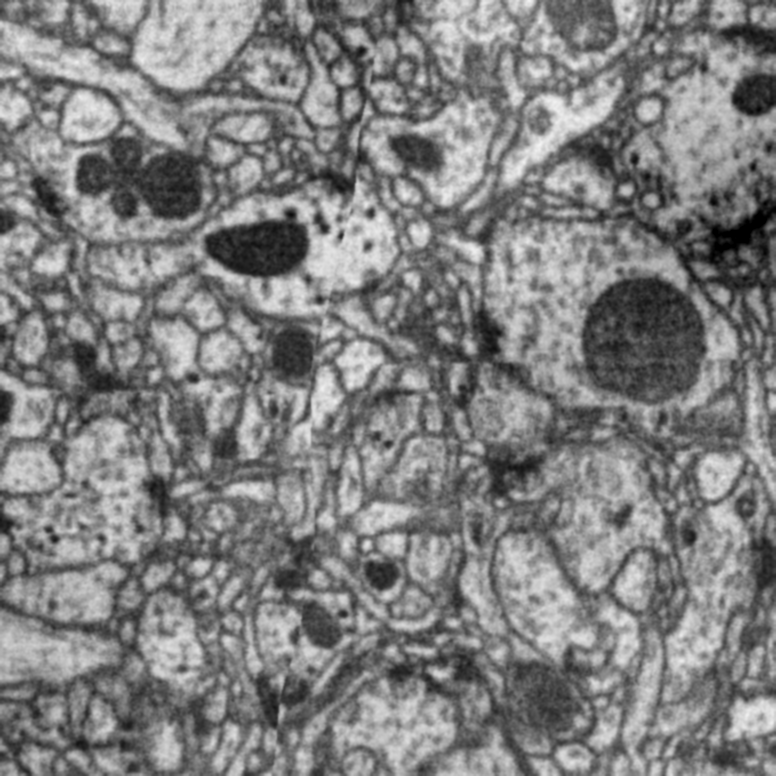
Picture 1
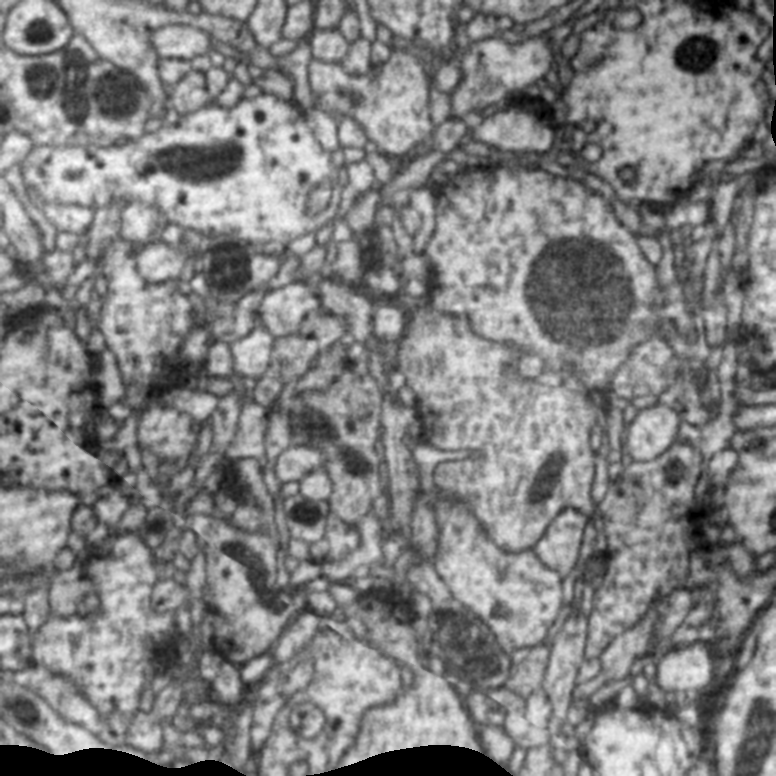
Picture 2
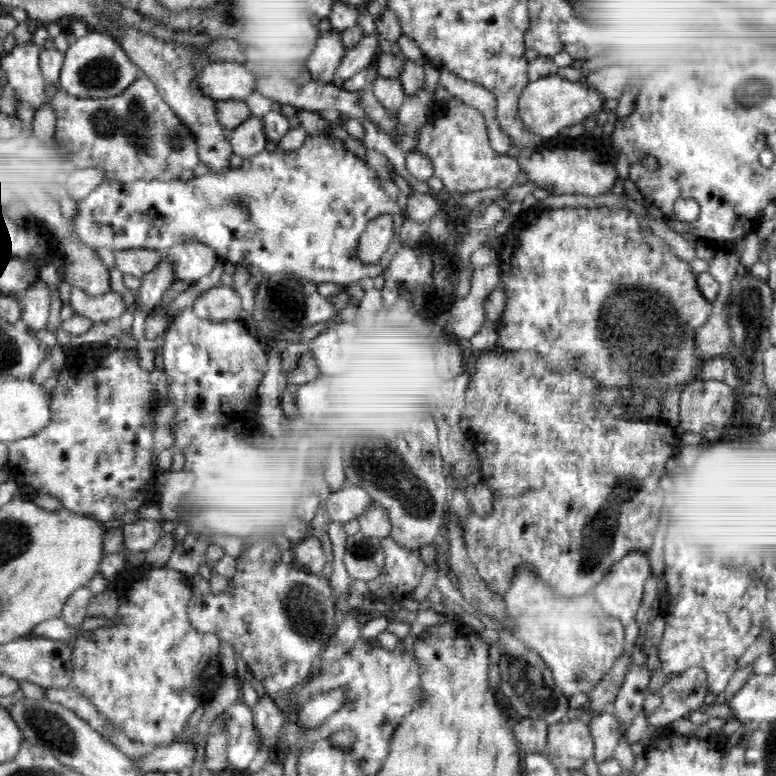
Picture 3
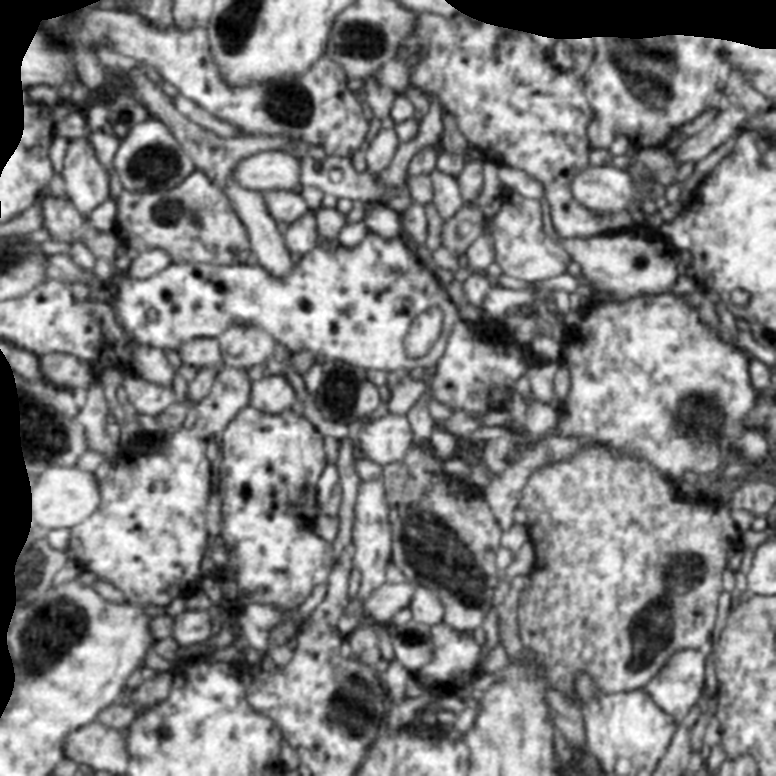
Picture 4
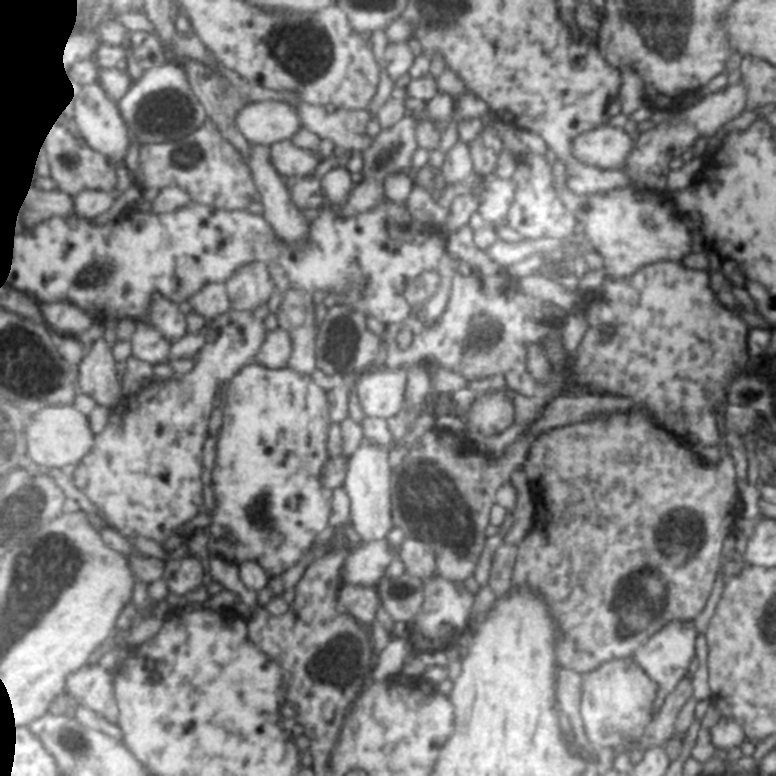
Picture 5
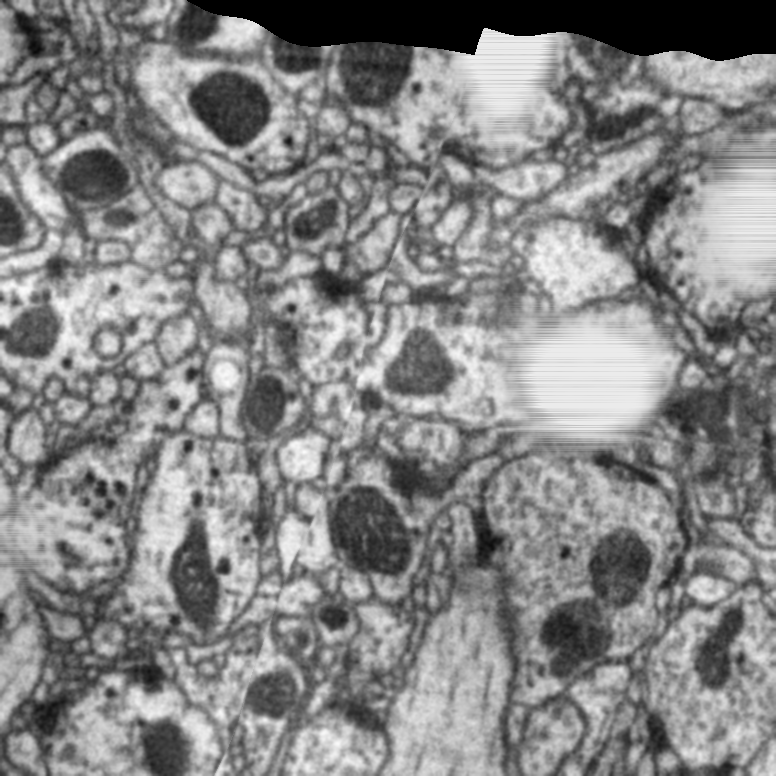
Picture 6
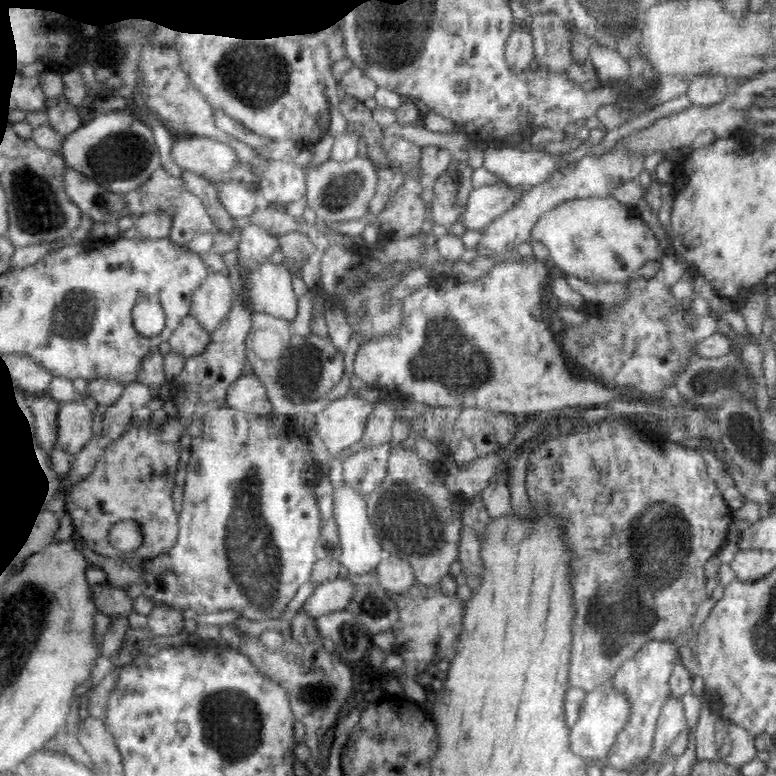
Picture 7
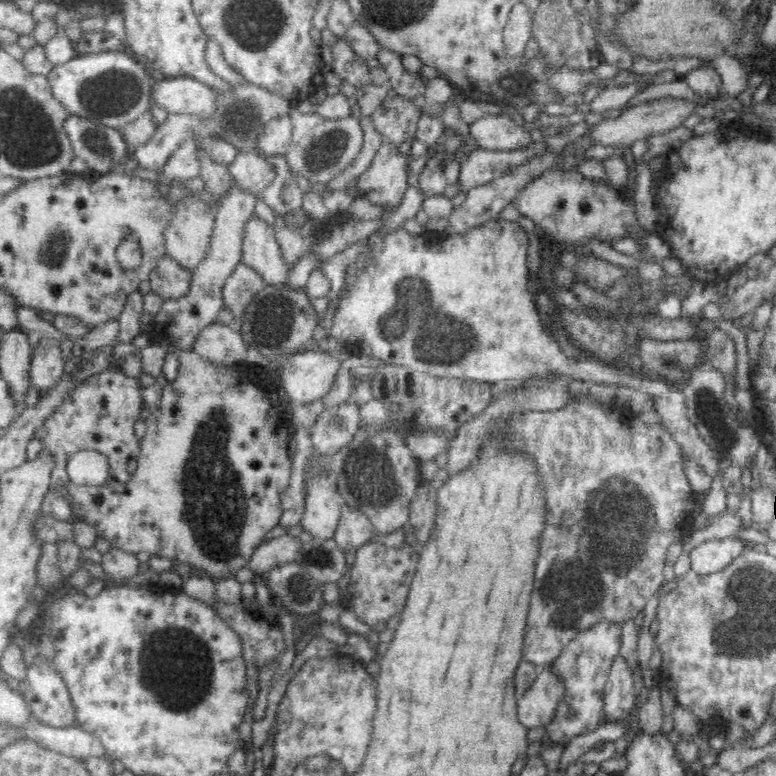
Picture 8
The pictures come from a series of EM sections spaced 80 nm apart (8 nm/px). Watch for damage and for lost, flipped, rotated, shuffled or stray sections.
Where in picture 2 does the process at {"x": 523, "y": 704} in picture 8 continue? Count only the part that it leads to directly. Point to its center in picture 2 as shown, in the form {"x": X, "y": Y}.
{"x": 514, "y": 593}

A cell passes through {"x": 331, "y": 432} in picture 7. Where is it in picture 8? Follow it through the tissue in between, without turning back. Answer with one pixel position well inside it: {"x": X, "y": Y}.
{"x": 310, "y": 375}

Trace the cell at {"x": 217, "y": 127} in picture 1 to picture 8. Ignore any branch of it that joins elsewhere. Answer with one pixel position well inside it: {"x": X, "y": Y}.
{"x": 187, "y": 95}

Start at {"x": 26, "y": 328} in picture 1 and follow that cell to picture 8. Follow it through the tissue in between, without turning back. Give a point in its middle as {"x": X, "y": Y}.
{"x": 47, "y": 370}

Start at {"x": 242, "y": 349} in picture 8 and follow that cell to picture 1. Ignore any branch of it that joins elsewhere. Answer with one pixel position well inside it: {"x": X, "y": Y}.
{"x": 220, "y": 352}

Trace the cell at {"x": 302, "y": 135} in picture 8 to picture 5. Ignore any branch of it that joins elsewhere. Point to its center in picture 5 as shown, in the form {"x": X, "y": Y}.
{"x": 393, "y": 149}

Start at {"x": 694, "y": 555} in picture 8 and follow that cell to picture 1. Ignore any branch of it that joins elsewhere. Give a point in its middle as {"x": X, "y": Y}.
{"x": 715, "y": 474}

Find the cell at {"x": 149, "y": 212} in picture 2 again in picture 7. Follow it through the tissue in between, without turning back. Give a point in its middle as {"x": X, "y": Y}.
{"x": 212, "y": 302}

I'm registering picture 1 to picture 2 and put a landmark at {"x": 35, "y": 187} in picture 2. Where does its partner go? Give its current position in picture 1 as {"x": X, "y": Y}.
{"x": 92, "y": 278}

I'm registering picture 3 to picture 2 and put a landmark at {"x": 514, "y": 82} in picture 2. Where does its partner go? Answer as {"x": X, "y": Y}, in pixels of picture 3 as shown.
{"x": 575, "y": 121}

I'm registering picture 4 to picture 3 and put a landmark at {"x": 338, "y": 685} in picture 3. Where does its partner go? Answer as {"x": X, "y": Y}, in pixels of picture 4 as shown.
{"x": 393, "y": 775}

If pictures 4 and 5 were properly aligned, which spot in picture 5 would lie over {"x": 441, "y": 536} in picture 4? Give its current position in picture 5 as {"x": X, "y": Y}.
{"x": 439, "y": 493}

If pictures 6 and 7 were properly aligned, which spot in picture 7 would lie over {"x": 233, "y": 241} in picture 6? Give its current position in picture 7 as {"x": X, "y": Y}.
{"x": 265, "y": 212}

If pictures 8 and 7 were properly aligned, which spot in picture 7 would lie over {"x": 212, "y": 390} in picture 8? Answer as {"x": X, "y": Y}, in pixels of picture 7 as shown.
{"x": 243, "y": 444}

